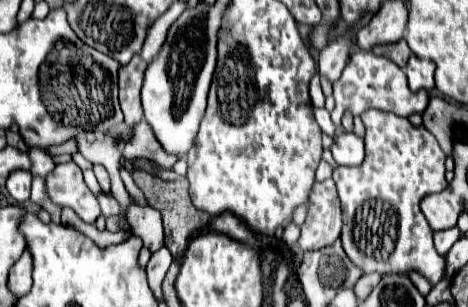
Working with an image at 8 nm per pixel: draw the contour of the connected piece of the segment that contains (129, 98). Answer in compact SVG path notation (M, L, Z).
M134 55L128 65L122 65L118 71L118 85L120 85L120 105L124 111L124 123L134 127L142 121L142 105L140 105L140 87L144 79L148 63Z

